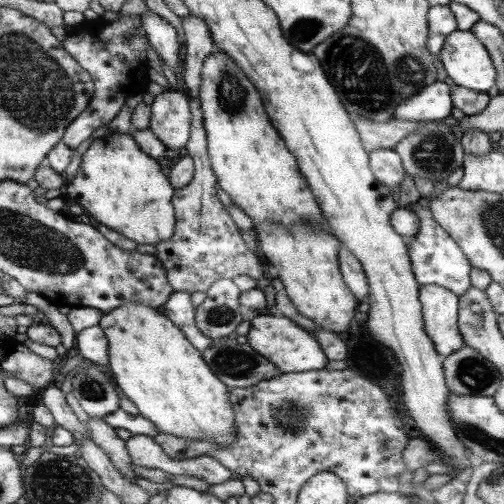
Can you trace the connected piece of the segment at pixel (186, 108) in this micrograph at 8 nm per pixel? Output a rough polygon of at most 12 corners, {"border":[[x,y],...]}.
{"border":[[167,90],[151,104],[149,129],[166,148],[191,138],[191,101]]}

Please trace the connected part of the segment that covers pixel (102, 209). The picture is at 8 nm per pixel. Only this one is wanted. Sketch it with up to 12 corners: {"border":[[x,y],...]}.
{"border":[[132,131],[100,137],[69,202],[156,246],[175,235],[174,185]]}

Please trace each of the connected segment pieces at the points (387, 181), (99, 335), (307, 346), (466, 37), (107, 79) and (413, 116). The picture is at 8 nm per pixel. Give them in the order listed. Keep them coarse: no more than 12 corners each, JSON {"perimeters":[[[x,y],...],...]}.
{"perimeters":[[[394,149],[374,150],[370,163],[394,194],[406,176]],[[101,325],[76,338],[80,354],[111,373],[111,343]],[[264,311],[247,344],[278,374],[326,369],[316,336]],[[471,30],[448,35],[439,59],[456,85],[487,93],[498,72]],[[141,16],[72,29],[66,48],[92,73],[92,104],[68,128],[73,149],[146,91]],[[444,81],[402,100],[393,118],[444,121],[454,107]]]}

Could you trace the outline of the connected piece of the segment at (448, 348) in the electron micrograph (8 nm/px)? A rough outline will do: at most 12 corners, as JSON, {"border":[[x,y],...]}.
{"border":[[419,286],[424,329],[440,360],[466,342],[459,295]]}

